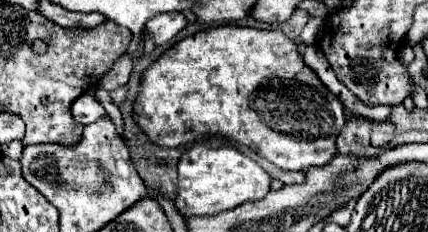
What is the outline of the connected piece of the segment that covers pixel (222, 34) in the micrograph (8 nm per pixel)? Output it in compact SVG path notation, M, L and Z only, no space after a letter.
M216 26L200 30L176 42L142 72L140 92L134 100L132 118L136 126L160 148L182 148L190 142L220 134L236 144L256 150L282 170L308 170L328 164L336 154L336 136L346 124L344 108L308 68L298 46L280 28L261 30L242 26Z

